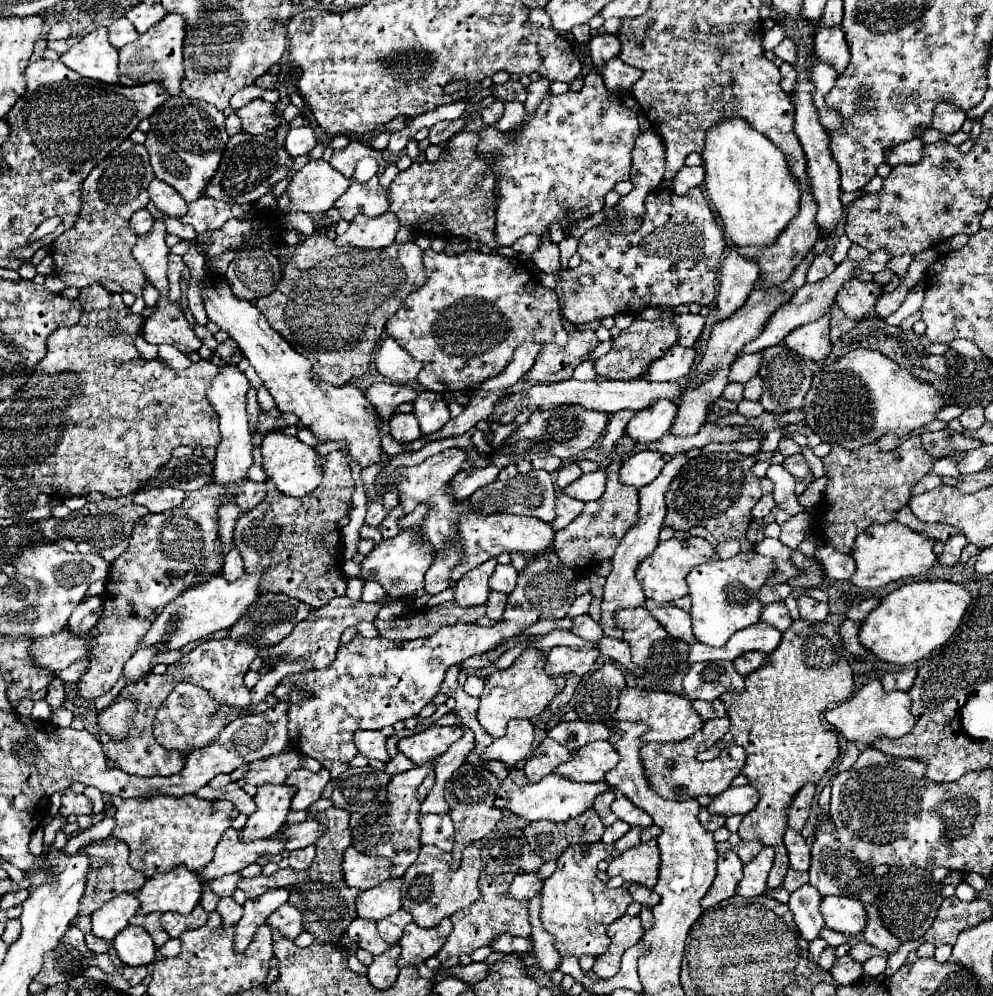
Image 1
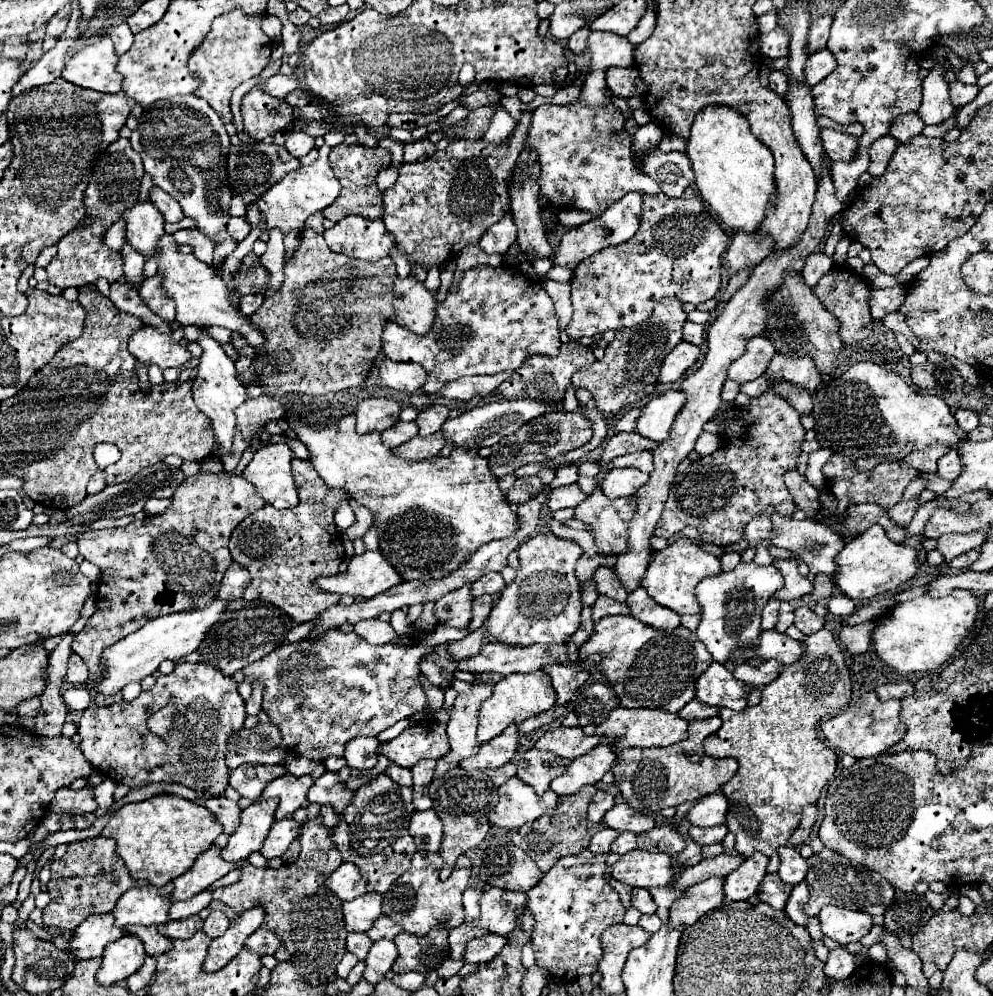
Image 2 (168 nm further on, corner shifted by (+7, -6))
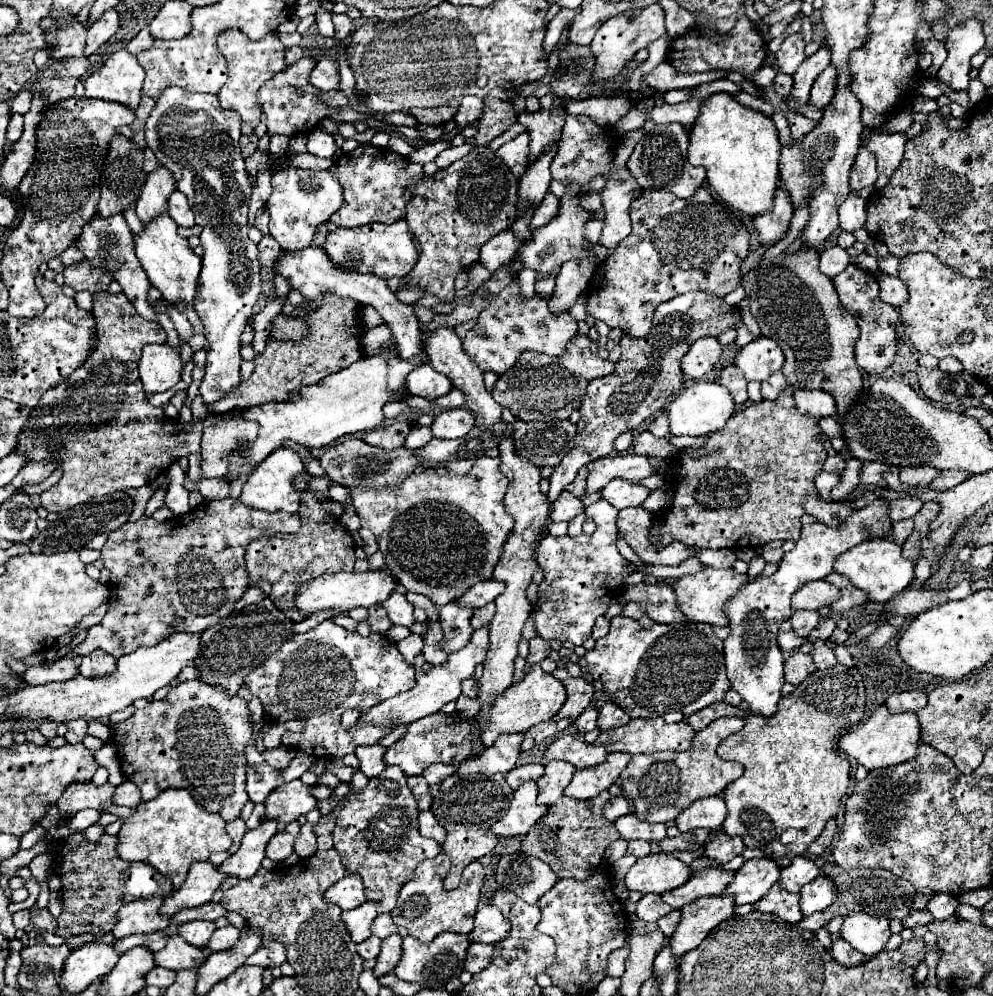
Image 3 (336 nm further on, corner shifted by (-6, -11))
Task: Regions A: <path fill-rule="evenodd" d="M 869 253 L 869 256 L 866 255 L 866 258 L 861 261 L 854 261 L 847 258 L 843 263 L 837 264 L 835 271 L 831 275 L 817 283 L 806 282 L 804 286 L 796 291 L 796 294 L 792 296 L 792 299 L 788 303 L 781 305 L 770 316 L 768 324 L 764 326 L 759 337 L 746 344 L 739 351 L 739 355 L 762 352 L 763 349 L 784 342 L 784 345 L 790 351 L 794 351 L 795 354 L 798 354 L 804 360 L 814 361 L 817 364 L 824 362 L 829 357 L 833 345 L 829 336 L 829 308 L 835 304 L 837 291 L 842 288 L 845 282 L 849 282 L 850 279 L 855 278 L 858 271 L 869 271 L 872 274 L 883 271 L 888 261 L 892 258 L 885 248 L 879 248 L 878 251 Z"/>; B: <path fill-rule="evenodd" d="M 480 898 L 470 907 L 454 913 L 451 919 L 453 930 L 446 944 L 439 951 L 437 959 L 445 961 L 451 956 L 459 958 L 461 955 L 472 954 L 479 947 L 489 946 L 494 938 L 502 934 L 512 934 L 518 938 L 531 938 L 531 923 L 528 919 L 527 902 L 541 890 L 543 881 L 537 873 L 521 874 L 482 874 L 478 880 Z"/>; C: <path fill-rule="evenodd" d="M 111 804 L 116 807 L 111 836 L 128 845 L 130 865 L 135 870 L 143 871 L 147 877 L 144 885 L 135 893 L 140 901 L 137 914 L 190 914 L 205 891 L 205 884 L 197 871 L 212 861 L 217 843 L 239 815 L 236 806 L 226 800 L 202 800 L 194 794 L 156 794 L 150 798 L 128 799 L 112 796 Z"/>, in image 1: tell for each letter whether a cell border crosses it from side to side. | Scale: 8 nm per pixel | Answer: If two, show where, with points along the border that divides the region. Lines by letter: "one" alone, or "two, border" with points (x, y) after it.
A: two, border (828, 312), (826, 311), (813, 321), (798, 326), (783, 341)
B: two, border (515, 874), (507, 887), (507, 892), (512, 898), (526, 903)
C: two, border (196, 872), (182, 864), (169, 871), (155, 872), (147, 878)

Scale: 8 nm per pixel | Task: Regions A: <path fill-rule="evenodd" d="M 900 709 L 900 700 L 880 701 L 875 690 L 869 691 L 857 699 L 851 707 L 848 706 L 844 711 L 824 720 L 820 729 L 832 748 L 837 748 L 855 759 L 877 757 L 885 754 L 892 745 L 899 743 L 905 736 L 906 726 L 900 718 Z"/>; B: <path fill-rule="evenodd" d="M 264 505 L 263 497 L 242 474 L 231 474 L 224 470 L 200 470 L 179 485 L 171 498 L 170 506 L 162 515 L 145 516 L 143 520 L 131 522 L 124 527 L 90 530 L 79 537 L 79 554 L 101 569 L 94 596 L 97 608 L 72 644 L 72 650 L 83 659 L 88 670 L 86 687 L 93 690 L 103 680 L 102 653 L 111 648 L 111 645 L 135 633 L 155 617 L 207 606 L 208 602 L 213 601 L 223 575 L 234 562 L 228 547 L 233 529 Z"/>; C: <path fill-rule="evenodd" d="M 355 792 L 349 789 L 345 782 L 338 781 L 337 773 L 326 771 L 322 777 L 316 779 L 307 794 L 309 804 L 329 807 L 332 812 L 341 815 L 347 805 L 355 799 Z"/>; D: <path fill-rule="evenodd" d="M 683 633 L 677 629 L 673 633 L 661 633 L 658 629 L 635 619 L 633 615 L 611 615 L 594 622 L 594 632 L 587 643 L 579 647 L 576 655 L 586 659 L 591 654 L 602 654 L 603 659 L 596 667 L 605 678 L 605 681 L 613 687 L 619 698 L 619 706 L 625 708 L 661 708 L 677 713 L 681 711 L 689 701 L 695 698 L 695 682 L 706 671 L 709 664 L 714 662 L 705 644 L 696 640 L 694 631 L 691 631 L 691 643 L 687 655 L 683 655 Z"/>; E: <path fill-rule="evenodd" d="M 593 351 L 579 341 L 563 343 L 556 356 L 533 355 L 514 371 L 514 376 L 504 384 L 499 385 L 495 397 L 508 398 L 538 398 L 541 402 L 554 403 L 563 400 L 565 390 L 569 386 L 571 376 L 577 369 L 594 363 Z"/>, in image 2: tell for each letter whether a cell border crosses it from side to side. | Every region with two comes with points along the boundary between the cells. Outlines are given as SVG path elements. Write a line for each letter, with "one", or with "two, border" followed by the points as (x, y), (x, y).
A: one
B: one
C: one
D: one
E: one

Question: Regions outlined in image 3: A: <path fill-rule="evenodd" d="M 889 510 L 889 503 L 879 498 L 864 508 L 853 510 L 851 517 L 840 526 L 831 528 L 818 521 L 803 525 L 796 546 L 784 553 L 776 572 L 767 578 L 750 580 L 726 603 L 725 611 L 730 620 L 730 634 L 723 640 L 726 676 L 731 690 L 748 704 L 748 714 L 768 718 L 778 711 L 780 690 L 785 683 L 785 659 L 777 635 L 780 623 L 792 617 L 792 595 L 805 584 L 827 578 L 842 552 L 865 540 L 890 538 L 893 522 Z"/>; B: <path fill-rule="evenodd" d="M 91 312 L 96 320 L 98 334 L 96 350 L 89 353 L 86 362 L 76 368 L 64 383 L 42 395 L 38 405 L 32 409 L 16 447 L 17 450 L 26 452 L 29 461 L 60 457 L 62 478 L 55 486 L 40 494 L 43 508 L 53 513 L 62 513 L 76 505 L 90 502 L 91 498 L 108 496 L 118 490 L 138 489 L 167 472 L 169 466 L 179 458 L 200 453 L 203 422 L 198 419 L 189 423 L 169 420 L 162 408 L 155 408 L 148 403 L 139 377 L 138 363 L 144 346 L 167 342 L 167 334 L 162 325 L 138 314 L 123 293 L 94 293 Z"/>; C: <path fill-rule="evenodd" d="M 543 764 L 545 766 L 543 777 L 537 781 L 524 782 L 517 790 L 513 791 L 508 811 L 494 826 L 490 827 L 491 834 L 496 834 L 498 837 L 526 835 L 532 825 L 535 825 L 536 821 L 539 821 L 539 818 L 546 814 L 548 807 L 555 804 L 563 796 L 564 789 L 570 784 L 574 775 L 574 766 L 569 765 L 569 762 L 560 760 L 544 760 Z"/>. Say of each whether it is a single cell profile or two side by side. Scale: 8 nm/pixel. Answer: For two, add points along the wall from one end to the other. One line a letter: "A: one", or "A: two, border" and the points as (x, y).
A: one
B: one
C: two, border (537, 781), (538, 793), (536, 800), (548, 806)

